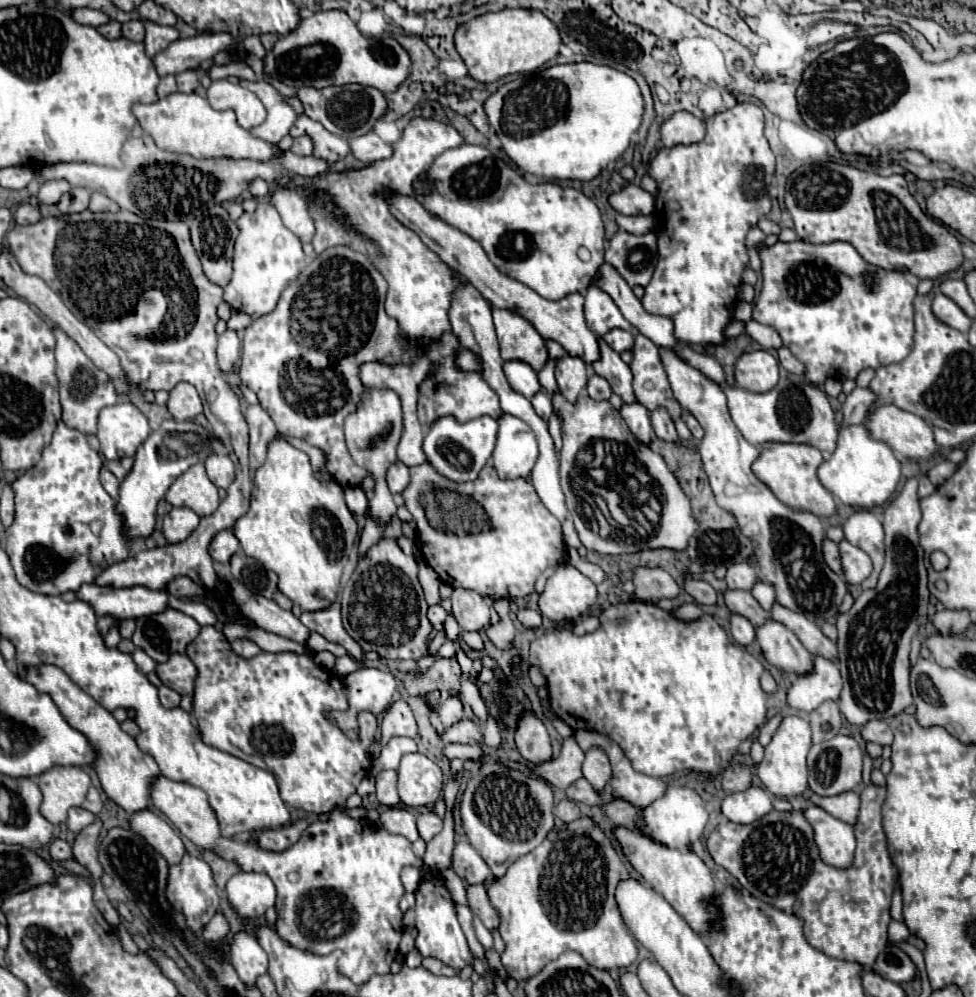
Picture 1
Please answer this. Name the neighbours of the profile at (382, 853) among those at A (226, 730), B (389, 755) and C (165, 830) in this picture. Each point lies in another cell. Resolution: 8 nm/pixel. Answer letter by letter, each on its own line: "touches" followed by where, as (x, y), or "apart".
A: touches (336, 807)
B: apart
C: touches (169, 821)

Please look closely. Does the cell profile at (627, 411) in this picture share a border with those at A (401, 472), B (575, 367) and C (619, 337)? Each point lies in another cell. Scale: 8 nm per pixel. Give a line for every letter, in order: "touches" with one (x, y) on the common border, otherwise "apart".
A: apart
B: apart
C: apart

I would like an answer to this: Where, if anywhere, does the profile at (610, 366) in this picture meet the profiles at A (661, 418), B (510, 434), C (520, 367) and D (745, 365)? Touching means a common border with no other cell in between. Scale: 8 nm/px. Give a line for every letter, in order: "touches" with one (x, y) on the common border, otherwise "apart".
A: apart
B: apart
C: apart
D: apart

